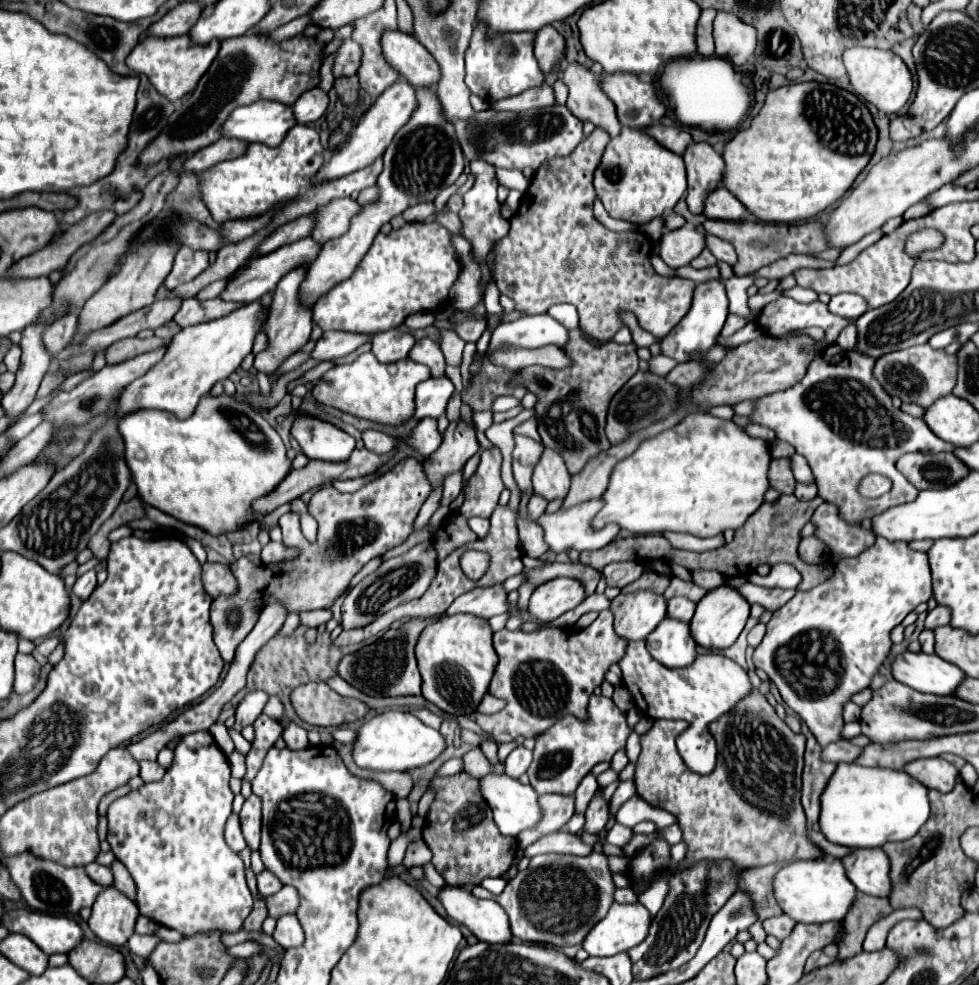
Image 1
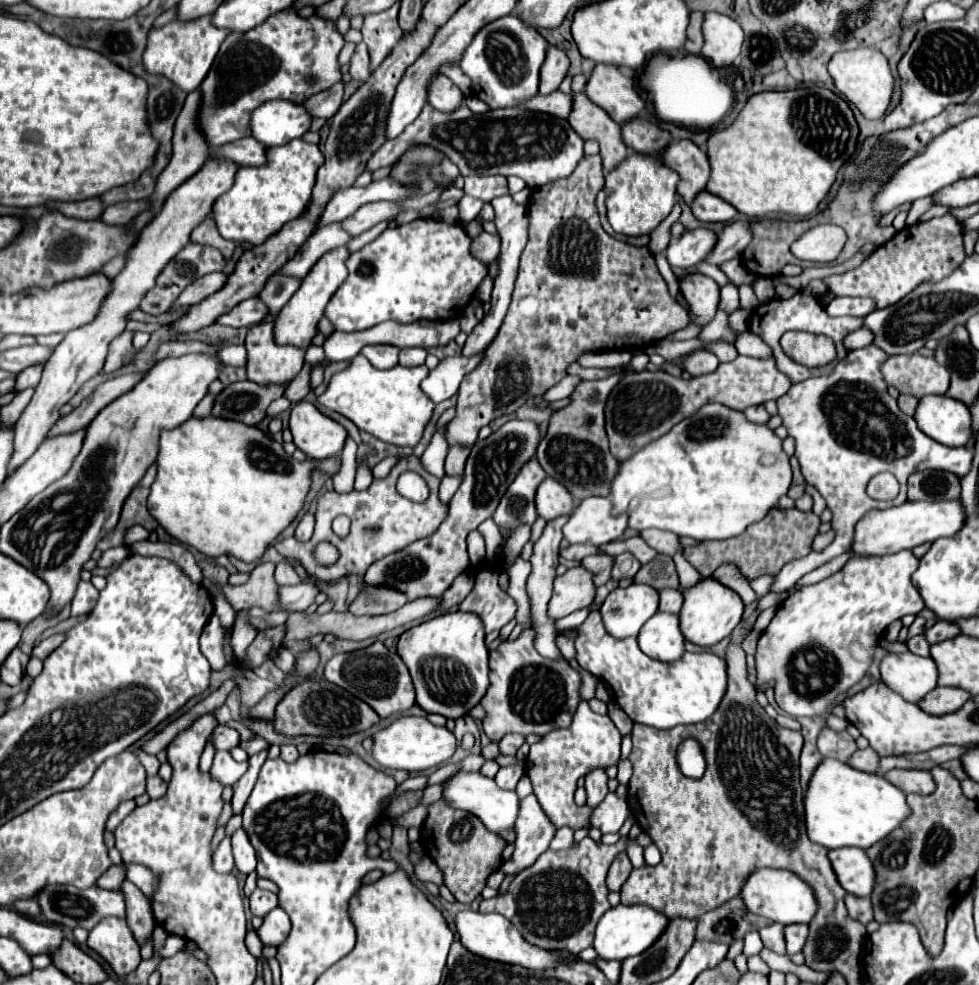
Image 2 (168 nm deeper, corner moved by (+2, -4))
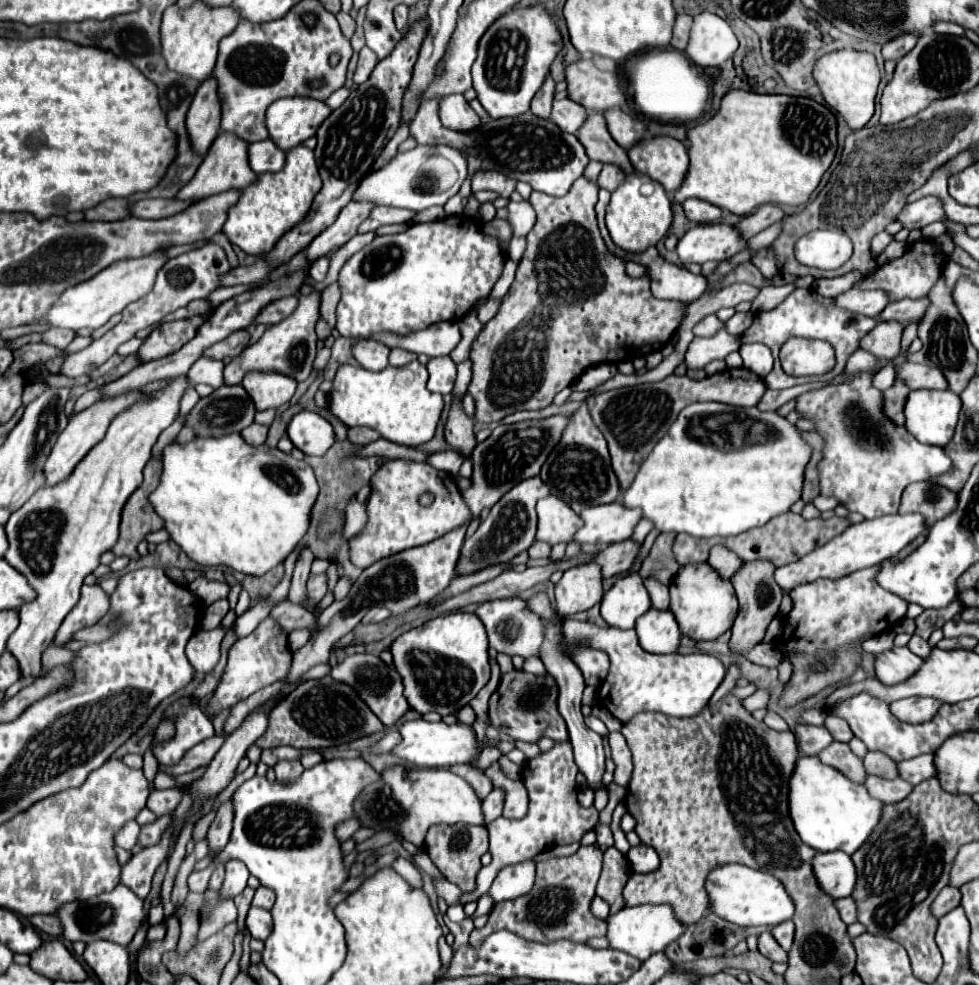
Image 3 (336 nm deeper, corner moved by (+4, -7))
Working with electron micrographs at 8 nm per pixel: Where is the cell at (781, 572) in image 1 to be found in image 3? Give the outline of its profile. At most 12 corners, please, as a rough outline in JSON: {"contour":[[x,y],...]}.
{"contour":[[878,357],[798,397],[826,441],[820,493],[866,519],[942,475],[942,447],[882,413]]}

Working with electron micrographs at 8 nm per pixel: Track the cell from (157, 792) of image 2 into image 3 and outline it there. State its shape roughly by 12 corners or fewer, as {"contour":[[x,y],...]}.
{"contour":[[156,789],[148,797],[148,809],[156,817],[174,815],[180,789]]}

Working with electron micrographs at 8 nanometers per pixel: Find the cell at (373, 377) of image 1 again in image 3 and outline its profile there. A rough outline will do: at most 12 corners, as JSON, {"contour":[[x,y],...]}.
{"contour":[[418,361],[342,365],[330,411],[348,427],[418,447],[444,399]]}

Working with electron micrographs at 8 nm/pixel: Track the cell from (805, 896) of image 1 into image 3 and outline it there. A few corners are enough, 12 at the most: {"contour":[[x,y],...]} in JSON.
{"contour":[[728,863],[706,879],[710,911],[780,925],[794,905],[776,877]]}

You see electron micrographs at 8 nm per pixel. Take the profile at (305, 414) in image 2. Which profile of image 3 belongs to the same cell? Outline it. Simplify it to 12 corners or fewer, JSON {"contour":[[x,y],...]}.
{"contour":[[314,411],[288,423],[288,437],[304,455],[324,455],[332,425]]}

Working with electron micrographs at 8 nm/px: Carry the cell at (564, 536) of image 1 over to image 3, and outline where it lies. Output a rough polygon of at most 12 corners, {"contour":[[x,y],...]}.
{"contour":[[614,501],[586,507],[578,543],[632,537],[640,509]]}

